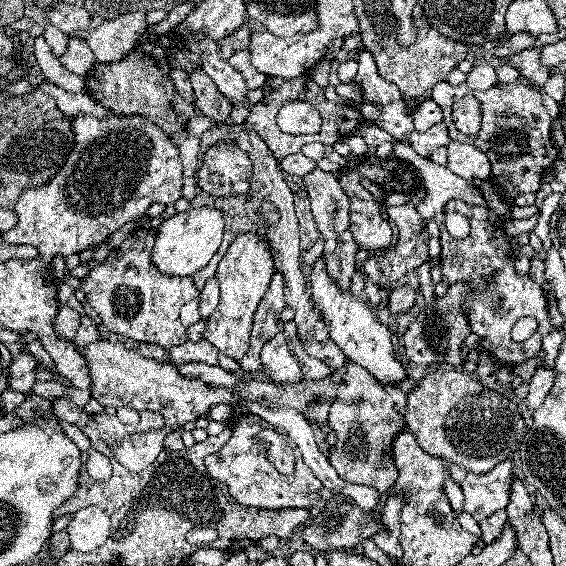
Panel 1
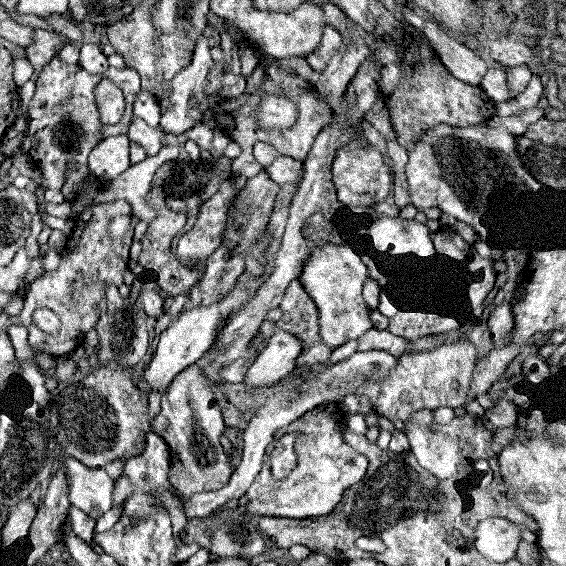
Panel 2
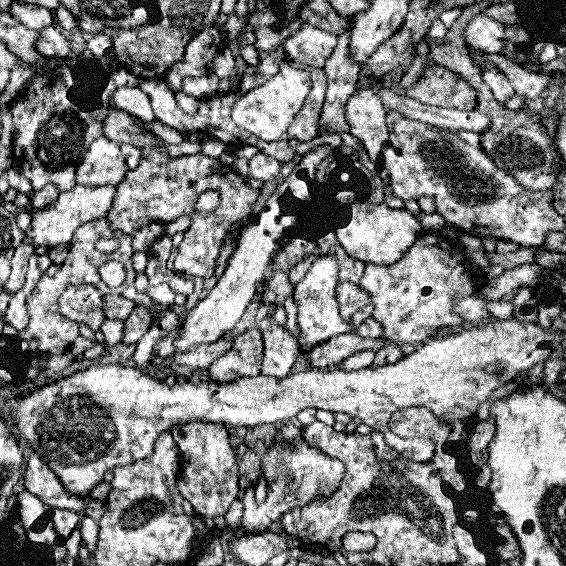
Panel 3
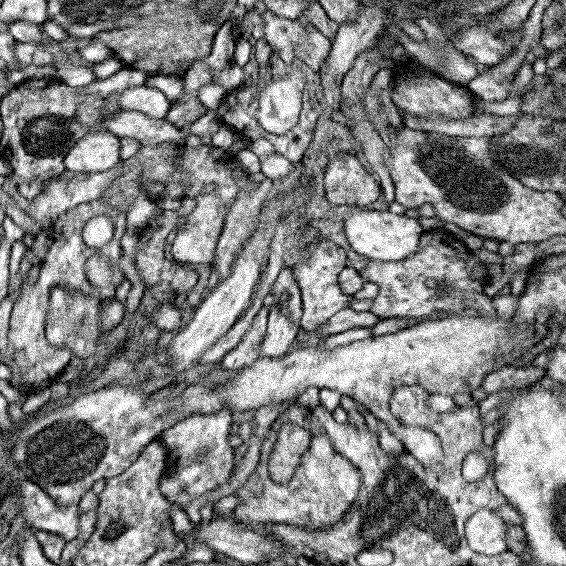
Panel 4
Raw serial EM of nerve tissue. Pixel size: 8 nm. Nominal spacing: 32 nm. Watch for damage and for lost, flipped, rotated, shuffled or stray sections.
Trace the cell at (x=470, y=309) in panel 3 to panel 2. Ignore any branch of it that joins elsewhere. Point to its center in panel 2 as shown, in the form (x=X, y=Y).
(x=481, y=337)

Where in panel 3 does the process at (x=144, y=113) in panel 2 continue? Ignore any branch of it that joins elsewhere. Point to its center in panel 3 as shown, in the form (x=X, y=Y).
(x=137, y=103)

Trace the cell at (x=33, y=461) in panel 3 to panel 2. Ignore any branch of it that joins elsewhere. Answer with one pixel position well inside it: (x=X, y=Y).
(x=92, y=492)

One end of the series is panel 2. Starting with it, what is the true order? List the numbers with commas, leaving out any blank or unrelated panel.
2, 1, 4, 3

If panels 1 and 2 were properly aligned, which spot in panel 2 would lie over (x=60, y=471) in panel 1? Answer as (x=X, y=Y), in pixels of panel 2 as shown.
(x=521, y=480)

